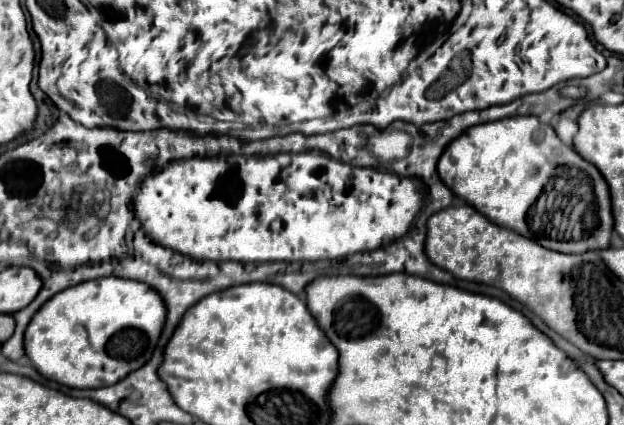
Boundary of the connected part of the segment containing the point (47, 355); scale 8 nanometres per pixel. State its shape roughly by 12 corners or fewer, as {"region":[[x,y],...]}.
{"region":[[107,276],[55,294],[25,354],[71,388],[151,360],[167,306]]}

